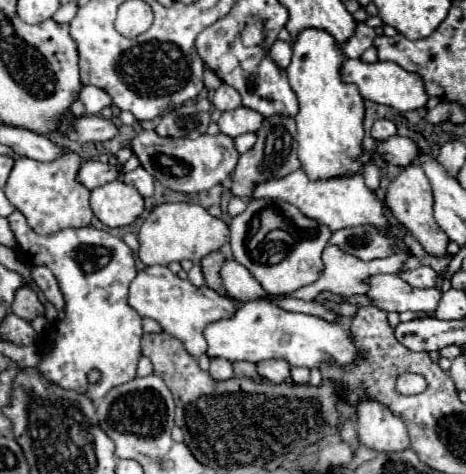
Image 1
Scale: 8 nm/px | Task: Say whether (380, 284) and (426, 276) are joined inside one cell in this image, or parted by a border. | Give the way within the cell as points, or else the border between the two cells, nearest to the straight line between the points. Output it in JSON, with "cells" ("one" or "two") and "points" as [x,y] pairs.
{"cells":"two","points":[[399,274],[399,277],[407,281],[407,283],[411,285],[411,287],[426,289],[439,286]]}

